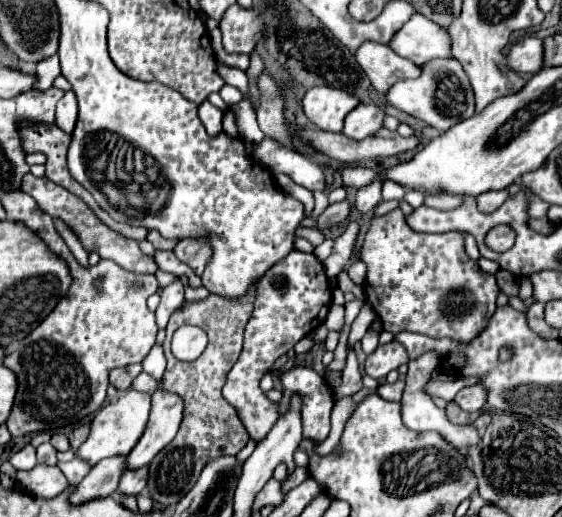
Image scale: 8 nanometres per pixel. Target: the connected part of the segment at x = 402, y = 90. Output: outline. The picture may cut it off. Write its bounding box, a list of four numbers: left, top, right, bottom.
[387,58,475,132]

